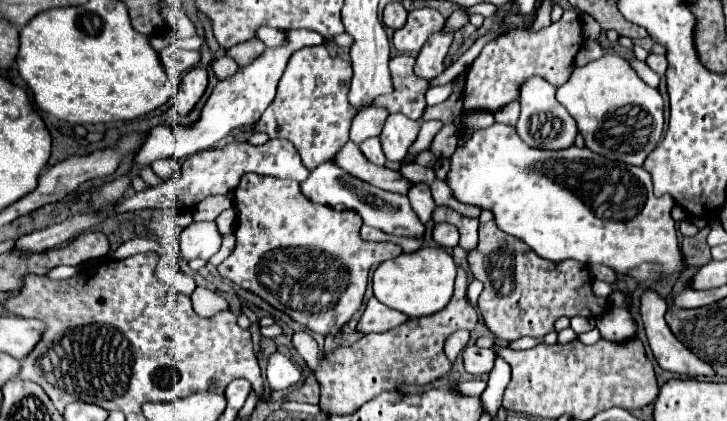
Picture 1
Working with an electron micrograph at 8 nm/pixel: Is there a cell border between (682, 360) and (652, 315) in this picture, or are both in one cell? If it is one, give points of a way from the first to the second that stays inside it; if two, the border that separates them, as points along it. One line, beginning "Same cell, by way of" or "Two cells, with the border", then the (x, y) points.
Same cell, by way of (662, 343)

